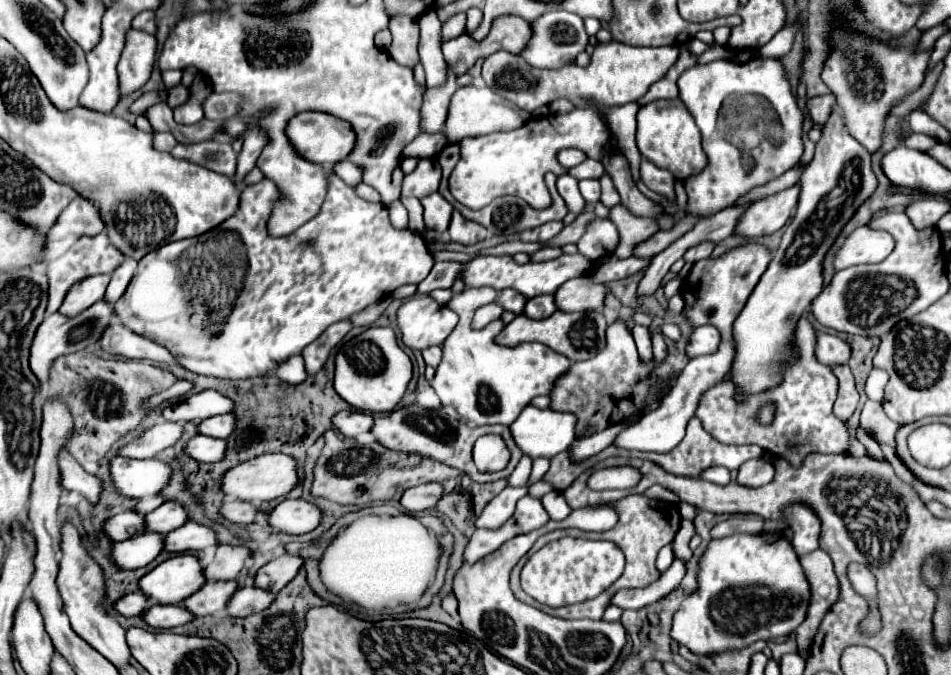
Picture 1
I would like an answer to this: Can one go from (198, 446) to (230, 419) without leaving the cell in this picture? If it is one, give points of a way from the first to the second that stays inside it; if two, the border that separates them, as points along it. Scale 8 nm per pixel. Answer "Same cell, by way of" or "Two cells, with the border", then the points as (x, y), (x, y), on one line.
Two cells, with the border (199, 434), (208, 435), (211, 437), (225, 438), (227, 440)

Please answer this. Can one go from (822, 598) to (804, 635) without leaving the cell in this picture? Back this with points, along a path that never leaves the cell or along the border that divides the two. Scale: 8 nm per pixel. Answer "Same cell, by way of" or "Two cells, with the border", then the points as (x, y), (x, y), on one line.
Same cell, by way of (816, 618)

